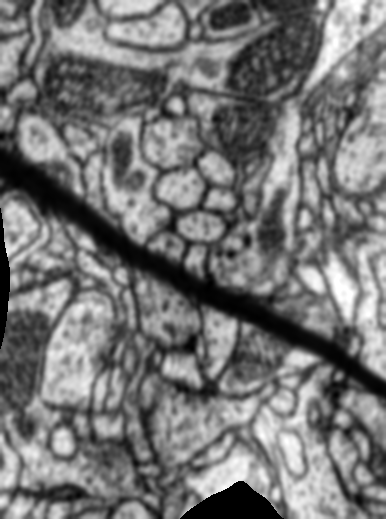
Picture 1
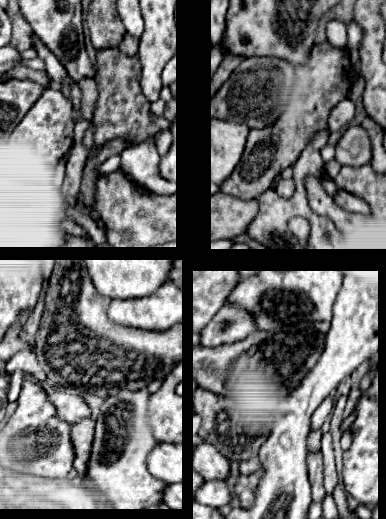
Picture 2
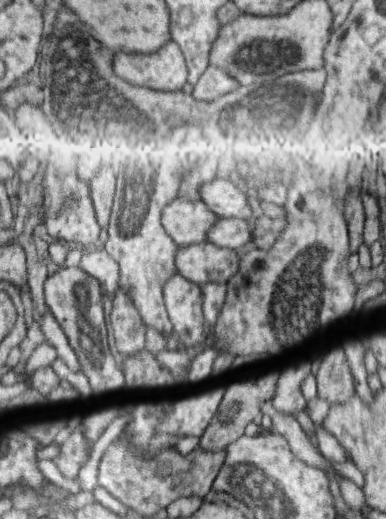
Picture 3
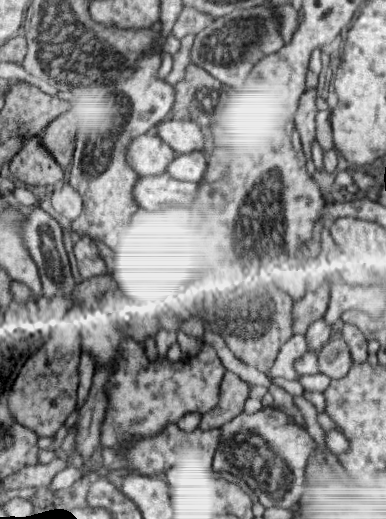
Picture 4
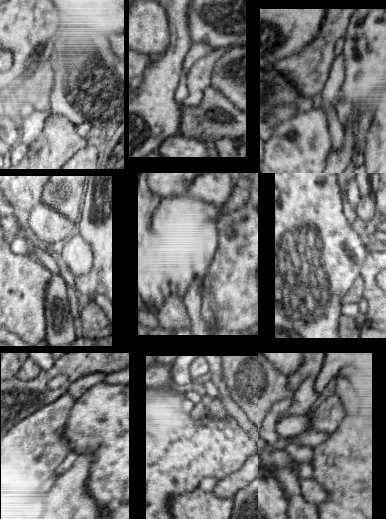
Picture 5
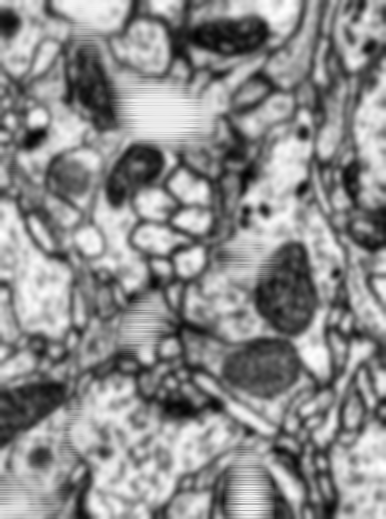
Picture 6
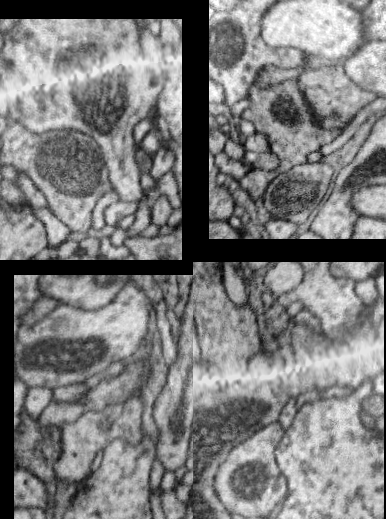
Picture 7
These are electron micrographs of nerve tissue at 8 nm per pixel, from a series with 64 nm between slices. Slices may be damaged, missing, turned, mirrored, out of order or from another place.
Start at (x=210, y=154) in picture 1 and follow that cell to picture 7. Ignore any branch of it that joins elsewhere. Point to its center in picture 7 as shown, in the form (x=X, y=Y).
(x=24, y=490)

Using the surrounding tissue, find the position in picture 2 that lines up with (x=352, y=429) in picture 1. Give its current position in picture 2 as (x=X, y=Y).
(x=355, y=202)

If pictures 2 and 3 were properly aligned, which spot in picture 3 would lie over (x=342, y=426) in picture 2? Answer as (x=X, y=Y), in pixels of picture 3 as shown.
(x=380, y=183)

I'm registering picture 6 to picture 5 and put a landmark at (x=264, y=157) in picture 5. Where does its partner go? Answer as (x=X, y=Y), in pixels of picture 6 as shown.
(x=259, y=165)

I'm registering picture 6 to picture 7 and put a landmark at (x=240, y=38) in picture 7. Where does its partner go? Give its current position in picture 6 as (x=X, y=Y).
(x=22, y=18)

